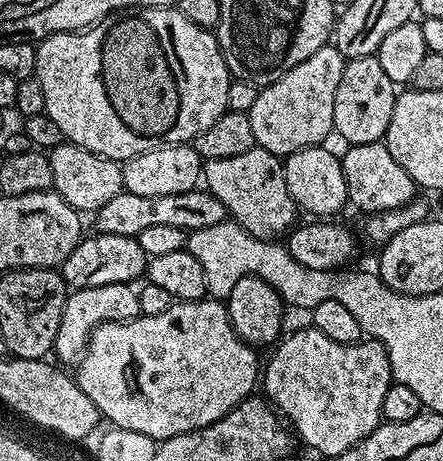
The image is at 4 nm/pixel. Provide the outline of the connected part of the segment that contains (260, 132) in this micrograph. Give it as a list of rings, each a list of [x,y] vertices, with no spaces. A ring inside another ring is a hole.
[[[328,44],[317,48],[317,52],[313,52],[313,56],[309,56],[309,60],[301,60],[301,64],[289,68],[289,72],[285,72],[285,76],[281,76],[273,84],[262,87],[257,101],[254,102],[253,108],[249,112],[253,124],[255,145],[262,150],[286,156],[306,146],[326,143],[328,141],[326,138],[332,137],[335,129],[333,100],[337,96],[337,84],[341,84],[341,72],[345,72],[346,67],[347,62],[341,56],[341,52],[337,52],[337,48],[333,44]]]

